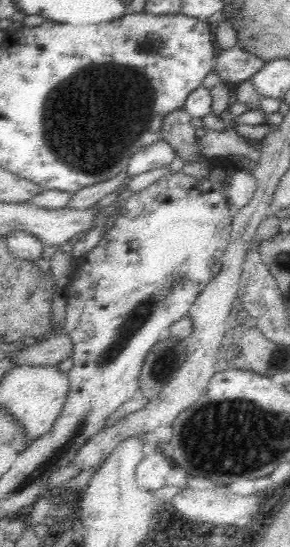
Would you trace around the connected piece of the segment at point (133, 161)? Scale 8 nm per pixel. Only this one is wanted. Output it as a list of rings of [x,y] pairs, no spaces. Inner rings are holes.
[[[158,139],[132,155],[127,164],[126,177],[134,177],[152,169],[168,166],[174,159],[175,153],[167,141]]]

